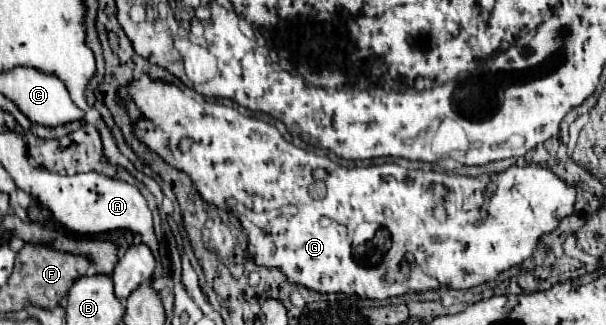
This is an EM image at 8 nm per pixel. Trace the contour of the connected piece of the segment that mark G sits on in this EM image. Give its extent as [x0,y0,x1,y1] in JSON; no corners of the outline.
[128,75,574,299]

